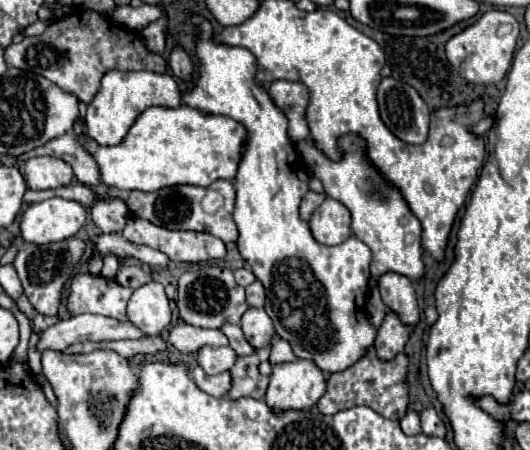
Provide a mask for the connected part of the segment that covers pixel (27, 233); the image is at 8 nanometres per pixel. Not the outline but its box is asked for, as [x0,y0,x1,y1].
[19,197,85,245]

